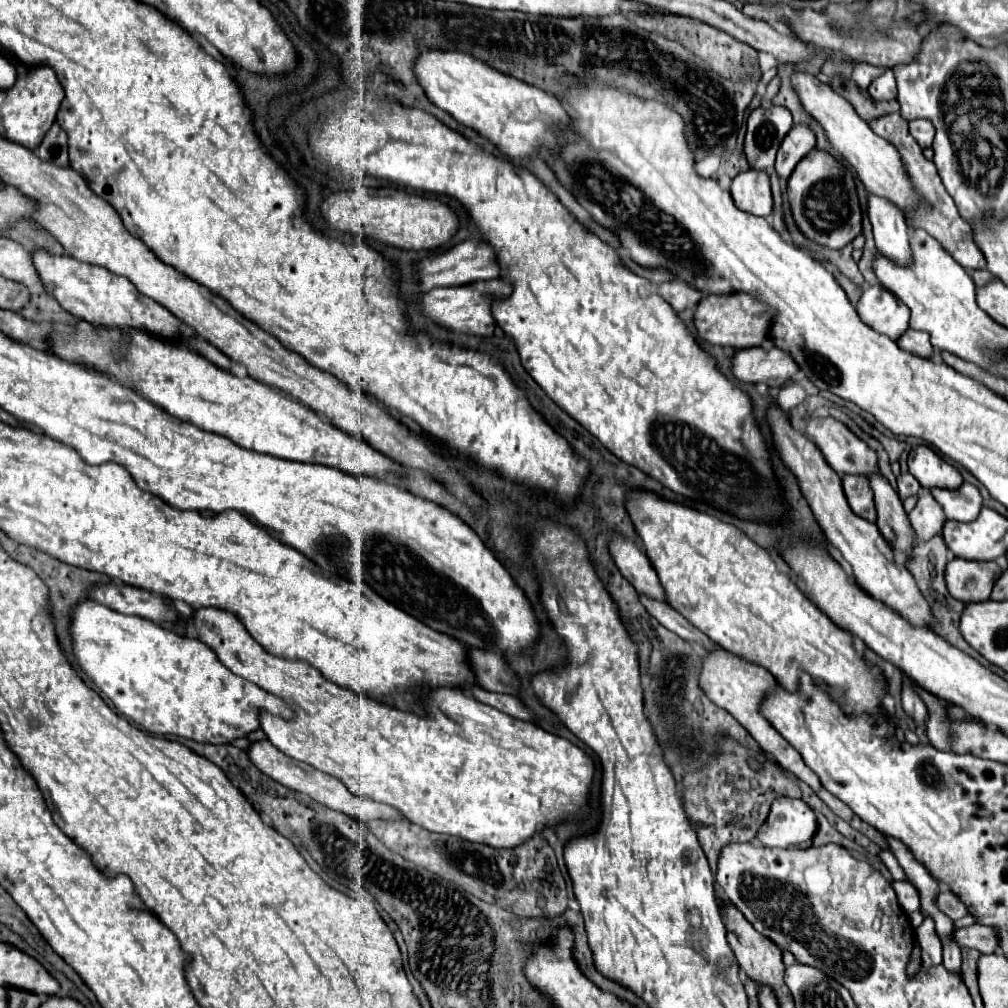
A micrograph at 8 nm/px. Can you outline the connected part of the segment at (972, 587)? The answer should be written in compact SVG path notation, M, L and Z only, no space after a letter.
M952 559L946 567L946 585L952 597L964 603L980 603L990 599L994 581L1002 569L994 561Z

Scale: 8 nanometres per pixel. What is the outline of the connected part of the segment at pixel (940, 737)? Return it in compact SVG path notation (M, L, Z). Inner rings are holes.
M916 689L920 693L920 697L924 699L928 713L930 713L930 721L928 721L928 739L936 749L944 749L950 751L950 733L948 733L948 723L944 719L944 707L940 707L940 699L936 699L934 695L930 695L924 689Z

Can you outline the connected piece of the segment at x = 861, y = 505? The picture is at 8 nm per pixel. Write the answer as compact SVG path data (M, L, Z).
M844 475L842 485L844 485L844 493L846 493L846 499L848 499L848 505L852 507L852 511L856 515L864 517L866 521L874 523L876 521L876 505L874 505L874 493L872 493L868 477Z

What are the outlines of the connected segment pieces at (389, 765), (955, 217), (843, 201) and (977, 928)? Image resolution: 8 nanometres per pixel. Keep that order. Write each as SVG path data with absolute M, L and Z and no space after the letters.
M214 607L198 609L190 623L198 629L198 639L206 643L232 673L274 693L292 707L296 713L294 721L284 721L270 713L262 713L260 717L262 729L274 747L296 761L308 763L318 771L340 779L358 797L396 807L408 821L432 833L454 835L494 849L516 849L530 841L540 827L552 827L562 821L580 821L590 809L588 799L594 779L594 761L568 739L546 733L538 725L508 717L506 713L476 701L472 695L468 697L464 691L450 687L432 689L424 695L428 717L398 711L326 681L322 673L306 661L268 653L232 613Z
M892 113L888 117L880 117L880 119L874 119L870 121L870 127L876 135L884 137L886 141L890 141L898 153L902 155L904 159L904 167L914 183L914 187L920 191L920 195L924 197L924 205L914 213L912 217L912 223L916 227L922 227L926 233L930 233L940 245L942 249L954 257L966 271L974 271L974 269L986 269L986 261L984 261L984 255L978 251L974 239L972 239L972 227L968 221L964 221L952 201L952 197L948 195L948 191L944 189L942 181L940 181L940 175L934 167L932 161L928 161L924 155L922 155L922 149L920 145L916 143L916 139L912 139L910 131L908 131L908 123L900 117L900 113Z
M814 149L796 165L792 177L788 179L788 201L792 217L800 231L830 249L846 247L862 231L862 209L856 193L856 183L852 173L842 167L830 153Z
M970 925L970 927L956 929L952 933L952 939L958 947L978 949L980 953L994 953L998 949L996 931L986 925Z

